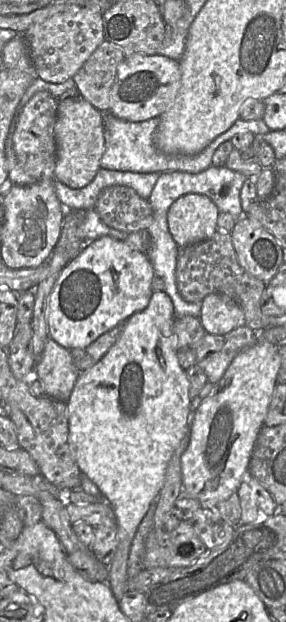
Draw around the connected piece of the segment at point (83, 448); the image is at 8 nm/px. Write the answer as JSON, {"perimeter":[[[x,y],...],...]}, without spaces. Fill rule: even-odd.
{"perimeter":[[[153,291],[148,306],[140,312],[133,314],[124,323],[124,329],[116,343],[107,351],[107,353],[91,368],[81,371],[69,399],[66,401],[66,410],[68,418],[69,445],[74,456],[75,462],[81,473],[86,475],[99,488],[102,497],[112,507],[117,524],[117,549],[114,558],[108,568],[109,578],[107,584],[117,601],[120,601],[127,592],[127,563],[131,544],[140,522],[147,513],[152,501],[160,494],[165,483],[165,475],[168,464],[183,440],[188,435],[187,420],[191,411],[191,398],[189,394],[190,383],[184,370],[177,358],[176,336],[174,334],[174,321],[176,319],[174,305],[170,296],[165,291]]]}

